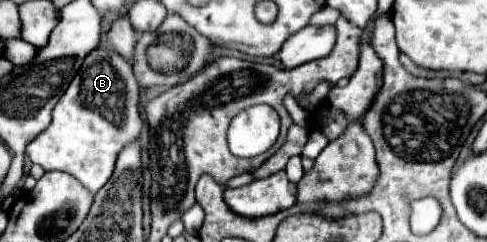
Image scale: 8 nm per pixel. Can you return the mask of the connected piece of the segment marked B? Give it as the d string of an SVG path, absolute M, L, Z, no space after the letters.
M99 45L85 57L77 77L73 77L57 101L51 125L27 145L27 157L45 171L65 171L77 177L87 191L97 193L113 175L121 145L135 141L141 127L139 85L133 77L131 63L117 51Z

